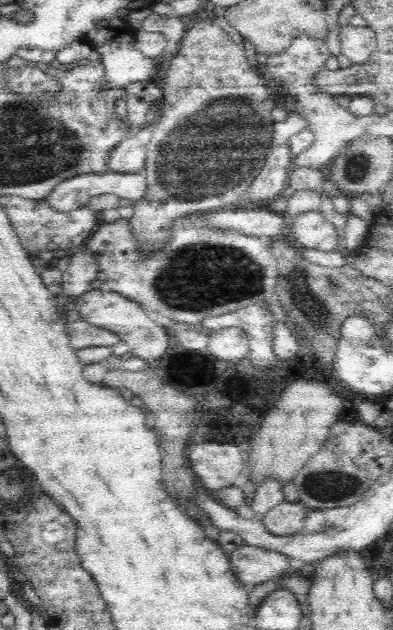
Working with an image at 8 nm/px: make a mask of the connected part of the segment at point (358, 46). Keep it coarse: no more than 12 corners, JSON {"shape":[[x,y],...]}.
{"shape":[[367,25],[338,27],[341,54],[361,64],[375,52]]}

